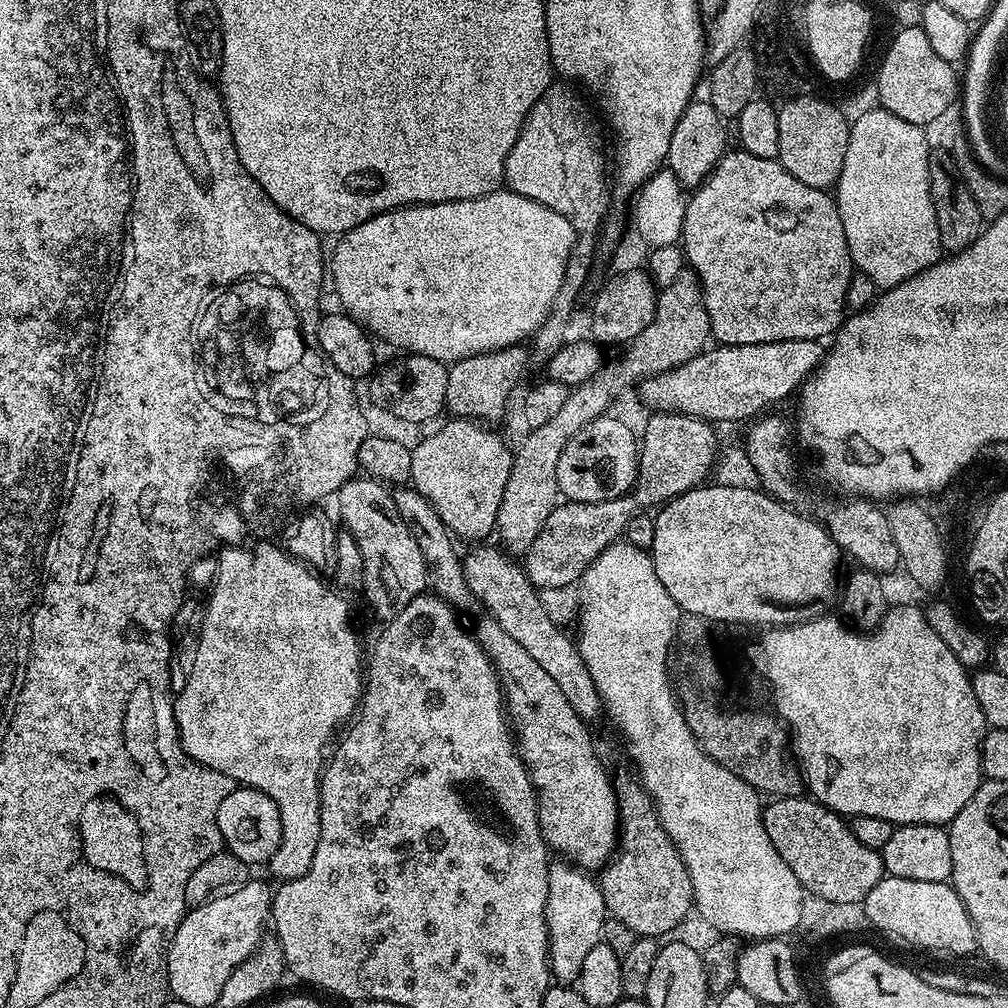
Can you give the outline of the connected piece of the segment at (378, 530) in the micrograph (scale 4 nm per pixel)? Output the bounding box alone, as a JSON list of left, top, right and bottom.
[334,474,429,622]

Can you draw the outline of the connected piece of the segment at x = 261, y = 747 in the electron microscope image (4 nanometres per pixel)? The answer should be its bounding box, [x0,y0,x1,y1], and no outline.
[174,542,366,882]

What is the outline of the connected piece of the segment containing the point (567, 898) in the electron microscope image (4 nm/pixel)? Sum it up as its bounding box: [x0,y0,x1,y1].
[546,862,606,982]

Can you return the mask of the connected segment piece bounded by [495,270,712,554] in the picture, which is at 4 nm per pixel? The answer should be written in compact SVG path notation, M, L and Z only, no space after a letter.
M685 270L670 286L659 289L656 297L656 316L623 349L621 360L605 363L600 372L592 376L585 384L577 384L571 389L569 398L559 408L558 414L544 426L538 426L527 433L529 435L516 448L512 458L512 470L505 493L502 494L501 506L498 508L495 531L500 534L499 543L509 553L523 554L538 538L544 529L546 518L550 518L556 509L561 493L558 484L558 458L566 450L566 442L578 434L588 423L609 411L608 407L623 394L627 388L635 389L641 381L651 376L672 371L705 351L710 340L712 327L704 305L704 291L696 273Z

